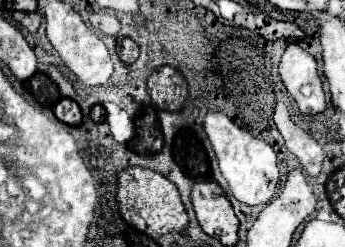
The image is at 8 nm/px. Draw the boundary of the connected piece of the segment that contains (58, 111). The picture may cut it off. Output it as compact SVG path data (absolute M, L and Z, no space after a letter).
M69 98L61 100L61 102L55 106L55 116L57 116L61 122L69 124L69 126L81 124L81 118L83 118L77 102L73 102L73 100L69 100Z

